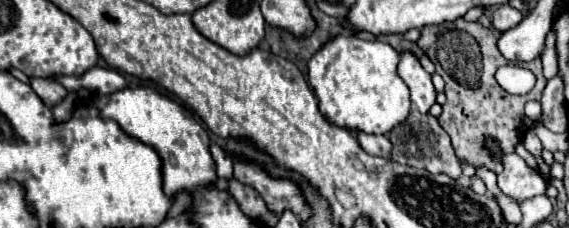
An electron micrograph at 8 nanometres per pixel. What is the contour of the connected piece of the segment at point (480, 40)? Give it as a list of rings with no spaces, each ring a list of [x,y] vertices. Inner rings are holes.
[[[458,18],[456,22],[446,22],[446,24],[438,24],[438,26],[424,26],[422,36],[418,40],[418,46],[436,64],[436,72],[446,82],[444,92],[446,92],[448,100],[444,104],[444,110],[442,110],[438,122],[452,138],[452,146],[456,150],[456,156],[460,160],[470,162],[474,168],[486,166],[498,174],[502,170],[502,164],[494,160],[492,152],[486,148],[486,140],[488,138],[496,140],[498,150],[502,154],[514,152],[516,142],[522,140],[522,134],[518,128],[520,128],[520,118],[524,116],[524,104],[528,100],[540,100],[540,94],[546,86],[546,78],[542,74],[540,60],[520,64],[536,74],[536,88],[532,88],[526,96],[512,96],[512,94],[504,92],[498,86],[498,82],[494,80],[496,68],[502,64],[510,64],[510,62],[498,52],[498,38],[482,24],[466,22],[464,18]],[[434,38],[436,38],[436,42],[434,42]],[[434,46],[436,46],[436,58],[434,58]]]

